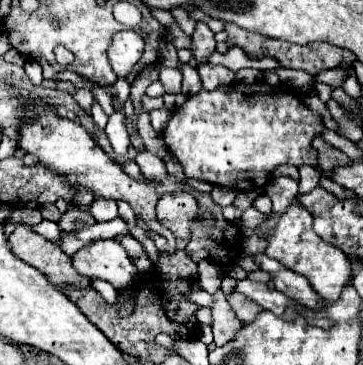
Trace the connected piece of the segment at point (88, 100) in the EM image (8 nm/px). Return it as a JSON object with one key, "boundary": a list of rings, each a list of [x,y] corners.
{"boundary":[[[78,89],[72,97],[76,99],[76,103],[78,103],[84,111],[92,109],[92,105],[94,105],[94,95],[92,95],[90,91],[86,91],[86,89]]]}

